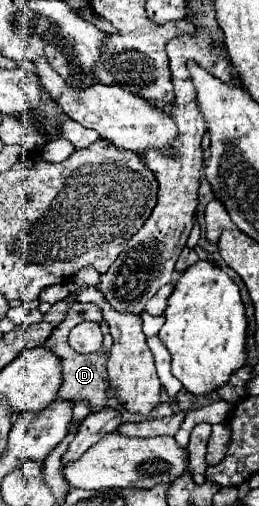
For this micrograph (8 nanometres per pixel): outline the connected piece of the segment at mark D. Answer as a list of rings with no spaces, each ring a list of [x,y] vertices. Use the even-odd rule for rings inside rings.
[[[74,303],[70,309],[68,309],[68,317],[52,331],[50,339],[44,343],[44,349],[52,351],[54,355],[58,355],[58,359],[62,361],[62,387],[58,391],[58,397],[64,399],[64,401],[88,401],[90,407],[92,407],[92,413],[94,411],[100,411],[106,407],[108,403],[108,395],[112,391],[110,387],[110,381],[108,381],[108,371],[106,371],[106,361],[108,361],[108,353],[110,353],[110,347],[112,347],[112,335],[108,333],[108,327],[102,323],[102,317],[100,317],[100,309],[92,303]],[[82,321],[98,321],[102,325],[102,333],[104,333],[104,345],[100,351],[96,353],[88,353],[88,355],[80,355],[76,353],[70,345],[68,345],[68,333],[74,325],[82,323]]]

